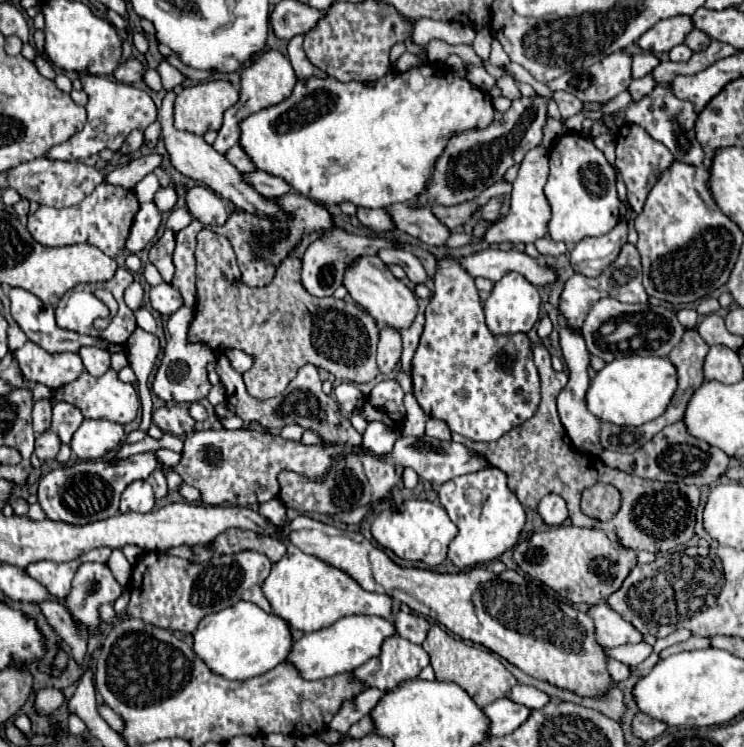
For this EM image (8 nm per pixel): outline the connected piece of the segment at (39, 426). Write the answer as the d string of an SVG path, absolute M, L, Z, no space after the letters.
M41 399L33 405L33 429L35 433L47 431L51 425L51 403L47 399Z

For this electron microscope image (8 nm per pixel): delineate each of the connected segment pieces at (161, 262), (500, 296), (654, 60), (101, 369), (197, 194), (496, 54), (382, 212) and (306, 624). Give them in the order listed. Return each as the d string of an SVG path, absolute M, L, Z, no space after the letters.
M167 229L163 233L163 237L149 249L149 261L159 269L165 283L169 283L173 279L175 272L172 260L173 247L175 247L175 237L173 235L175 233Z
M507 273L493 285L493 291L483 305L487 327L493 335L527 333L539 319L539 305L541 305L539 289L533 283L529 283L521 273Z
M639 53L633 57L633 77L639 79L639 77L645 77L649 75L657 65L661 63L661 59L653 53Z
M81 347L79 355L81 355L81 359L83 359L85 369L87 369L93 377L105 375L107 369L111 367L109 353L103 351L103 349L97 349L97 347Z
M195 185L187 191L185 203L187 203L189 213L207 227L223 225L231 213L229 207L223 203L223 199L217 193L213 193L209 187L201 187L201 185Z
M493 41L493 49L491 49L491 55L489 55L489 63L493 67L499 67L499 69L503 69L503 67L509 65L509 57L503 51L503 47L499 45L499 41Z
M359 207L357 219L373 231L395 231L395 221L389 215L389 209L363 209Z
M287 543L287 553L281 561L273 563L269 577L263 581L263 595L273 607L273 613L287 621L293 629L311 633L333 625L347 615L377 615L393 620L392 599L383 593L365 591L347 573L323 563L313 555L305 555L293 543Z

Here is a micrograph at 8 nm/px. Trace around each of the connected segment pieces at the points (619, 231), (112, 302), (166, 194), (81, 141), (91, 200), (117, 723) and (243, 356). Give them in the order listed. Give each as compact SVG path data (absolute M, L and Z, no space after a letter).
M617 223L607 235L585 237L571 251L571 267L575 273L585 277L597 277L605 267L609 267L621 247L627 243L627 223Z
M100 289L95 292L95 296L100 299L109 309L110 315L117 313L118 304L113 295L106 289Z
M171 185L165 189L159 189L155 193L155 205L159 207L159 211L171 211L175 201L177 201L177 195L175 195L175 189Z
M81 75L83 91L87 93L89 101L85 105L87 109L87 123L83 131L77 131L69 141L63 141L61 145L55 145L47 157L49 159L59 159L59 161L77 161L77 159L87 159L91 155L97 155L101 149L109 147L111 151L119 151L119 147L125 143L125 137L133 131L139 129L143 131L157 119L157 107L153 99L143 91L135 89L125 83L111 81L107 77L99 75Z
M97 185L97 189L93 189L93 193L85 197L79 205L73 205L67 209L39 207L33 215L29 215L27 229L37 243L47 247L89 243L99 247L105 255L115 257L125 247L125 239L129 235L137 209L139 209L139 203L131 191L115 185Z
M99 705L97 711L99 711L99 715L101 715L115 731L121 731L121 729L123 729L123 719L121 719L115 711L111 711L107 705Z
M227 349L223 355L229 359L229 363L233 365L233 369L237 369L239 373L249 371L251 365L253 365L253 357L249 357L249 353L245 353L241 349Z

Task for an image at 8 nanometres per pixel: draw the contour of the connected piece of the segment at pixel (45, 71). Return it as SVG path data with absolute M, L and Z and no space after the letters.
M37 55L35 57L35 67L37 67L37 71L43 75L43 77L47 77L47 79L53 79L55 77L55 71L53 71L53 67L51 67L51 63L45 59L45 57L41 57L41 55Z

